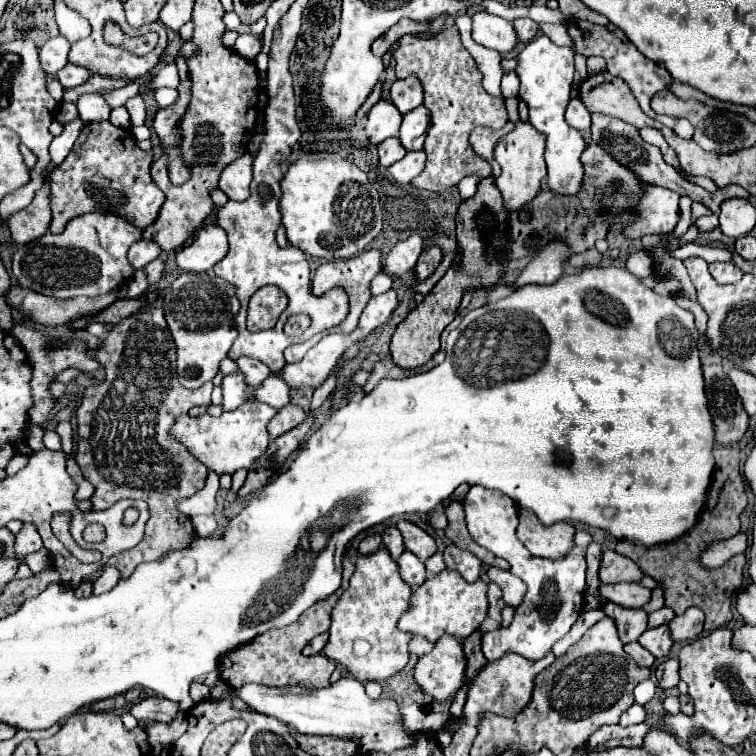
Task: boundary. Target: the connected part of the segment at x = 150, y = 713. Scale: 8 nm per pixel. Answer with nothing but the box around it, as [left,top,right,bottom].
[129,697,179,723]

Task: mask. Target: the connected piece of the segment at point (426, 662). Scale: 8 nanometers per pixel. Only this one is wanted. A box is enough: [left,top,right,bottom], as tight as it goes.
[415,637,465,701]

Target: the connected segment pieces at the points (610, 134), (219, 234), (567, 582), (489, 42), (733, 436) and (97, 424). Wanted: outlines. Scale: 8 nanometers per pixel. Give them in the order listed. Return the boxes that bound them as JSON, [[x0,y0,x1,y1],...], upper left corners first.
[[591,115,749,214],[177,223,229,271],[463,485,585,661],[473,11,517,53],[703,363,749,445],[75,307,213,577]]

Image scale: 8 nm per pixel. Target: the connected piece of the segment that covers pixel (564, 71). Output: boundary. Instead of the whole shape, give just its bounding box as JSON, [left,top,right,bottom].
[517,35,585,195]

